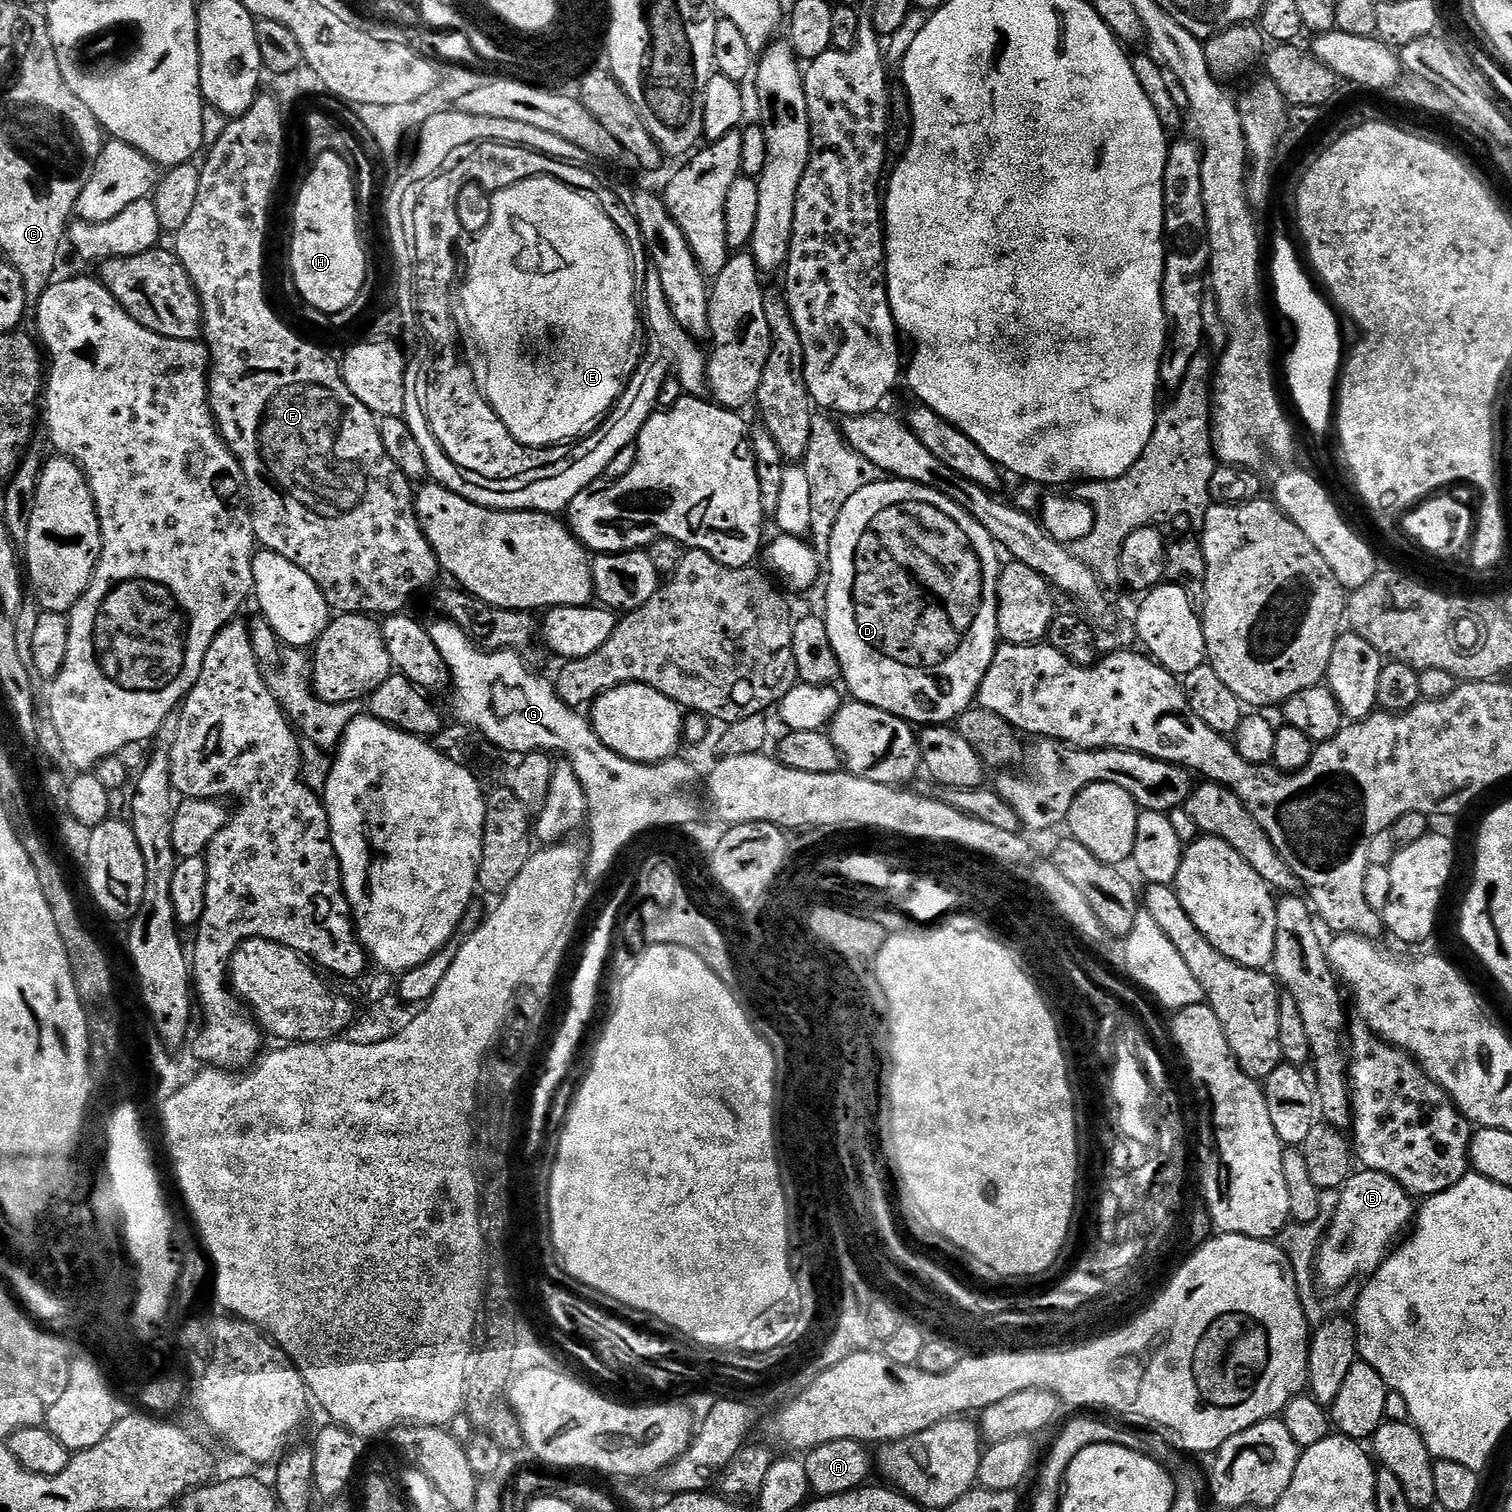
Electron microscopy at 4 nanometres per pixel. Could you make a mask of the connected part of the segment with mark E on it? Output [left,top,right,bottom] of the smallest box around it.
[458,176,636,448]

